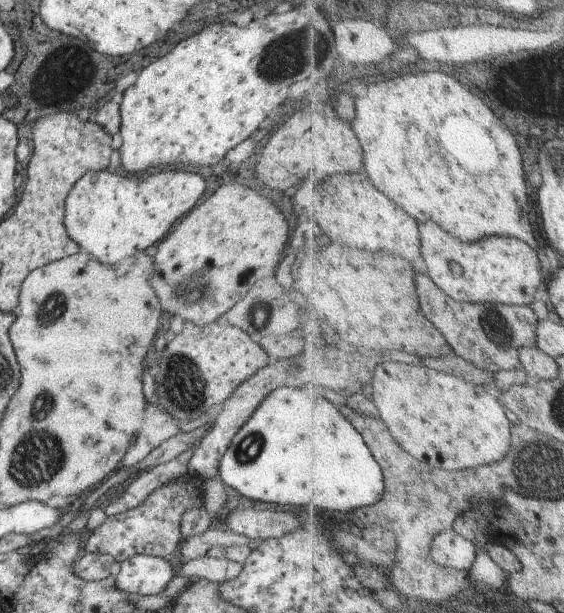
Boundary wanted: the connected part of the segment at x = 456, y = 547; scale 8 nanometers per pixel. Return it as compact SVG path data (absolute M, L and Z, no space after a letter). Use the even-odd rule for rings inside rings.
M451 529L433 536L429 556L434 558L435 563L466 572L475 564L477 543L479 542L470 541L455 529Z

